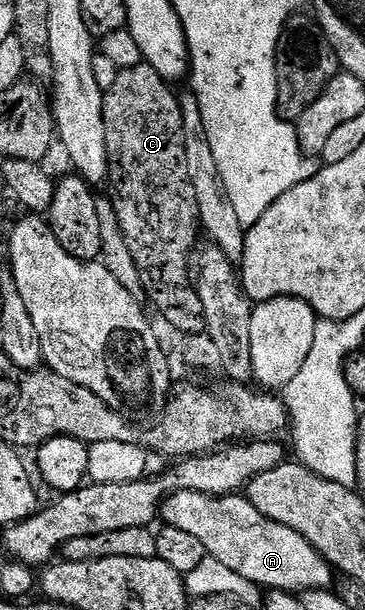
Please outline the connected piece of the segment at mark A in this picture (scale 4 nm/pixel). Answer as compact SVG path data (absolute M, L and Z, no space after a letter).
M176 491L161 504L159 515L162 520L165 518L164 522L168 526L183 529L199 537L199 541L203 541L208 558L223 561L227 569L239 573L239 577L247 577L247 581L251 581L259 588L269 591L304 593L324 591L334 586L332 584L333 575L335 576L334 568L330 567L326 559L311 545L311 541L307 541L307 537L295 533L295 529L287 529L287 525L279 525L263 517L263 513L259 513L259 509L255 509L255 505L240 494L214 497L194 491Z

